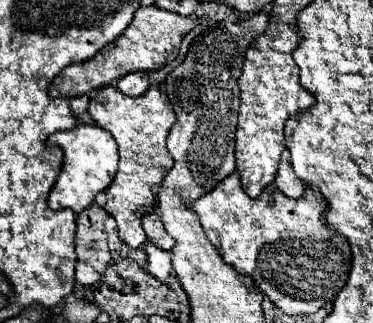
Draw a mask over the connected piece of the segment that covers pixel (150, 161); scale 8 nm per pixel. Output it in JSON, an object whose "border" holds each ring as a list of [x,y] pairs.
{"border":[[[105,86],[93,90],[89,98],[89,116],[99,128],[111,132],[119,144],[119,170],[115,182],[105,190],[103,208],[117,220],[119,238],[127,246],[139,248],[145,242],[141,214],[147,214],[155,208],[157,190],[161,188],[165,174],[173,166],[173,158],[165,148],[165,138],[175,124],[175,112],[167,94],[159,88],[151,88],[143,96],[131,98],[115,86]]]}

